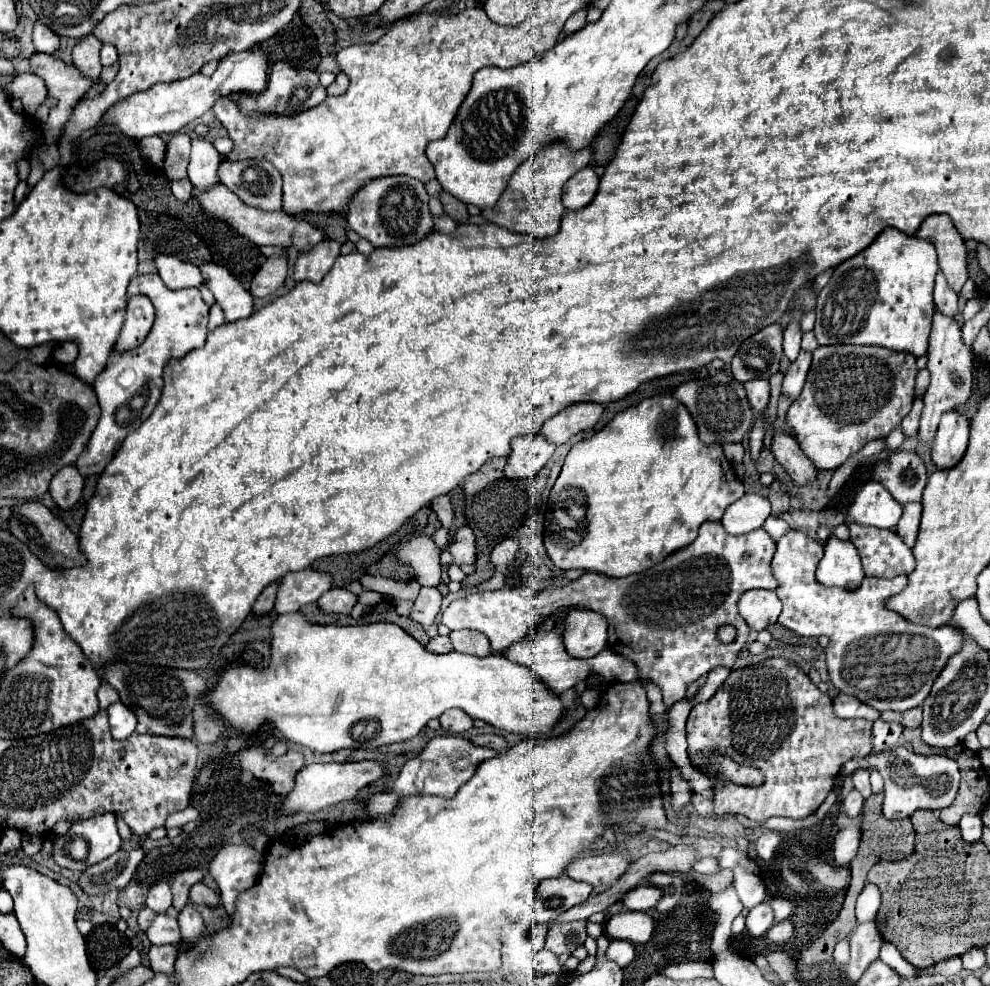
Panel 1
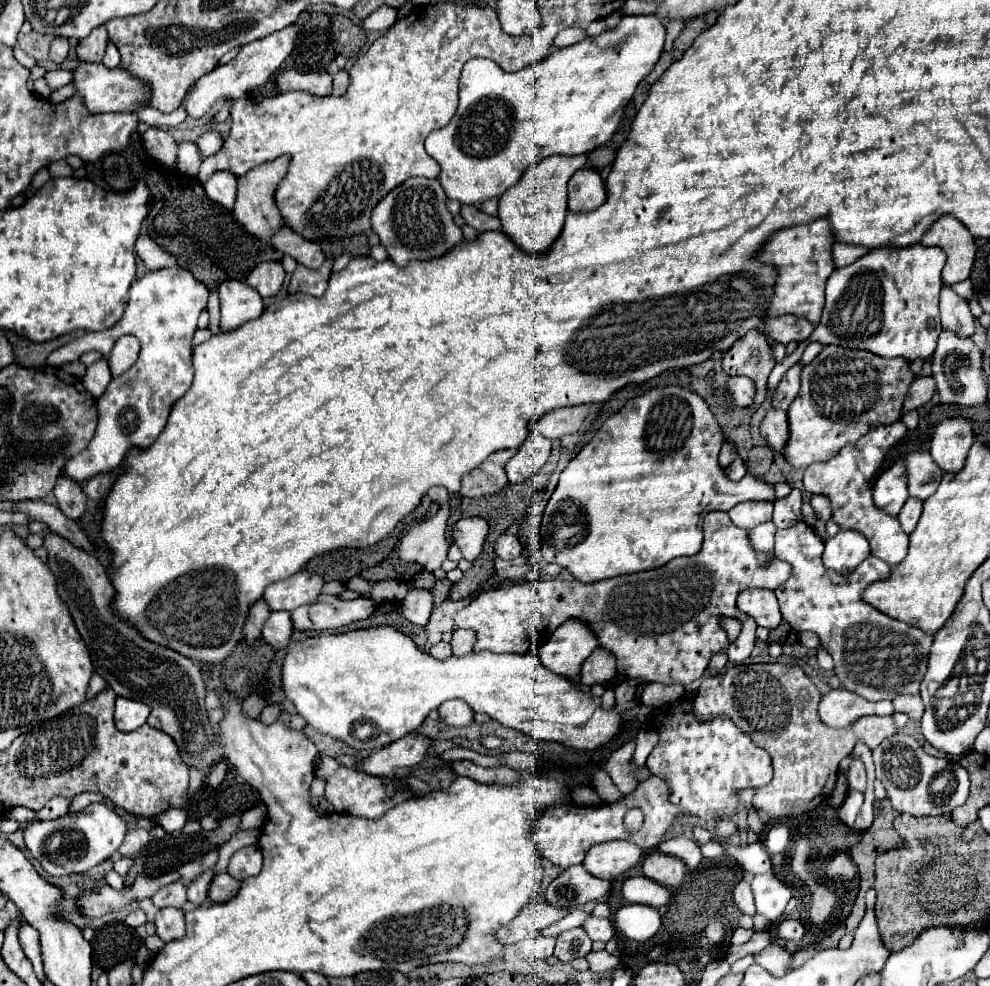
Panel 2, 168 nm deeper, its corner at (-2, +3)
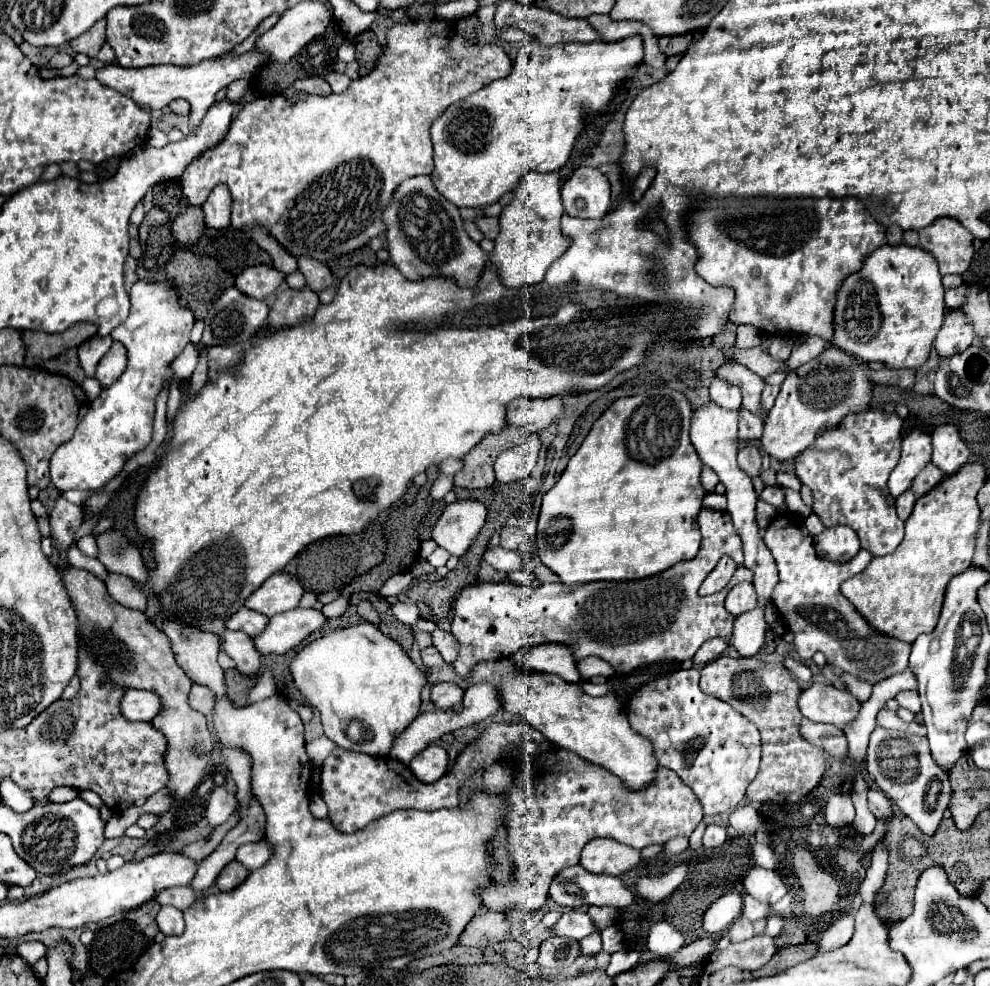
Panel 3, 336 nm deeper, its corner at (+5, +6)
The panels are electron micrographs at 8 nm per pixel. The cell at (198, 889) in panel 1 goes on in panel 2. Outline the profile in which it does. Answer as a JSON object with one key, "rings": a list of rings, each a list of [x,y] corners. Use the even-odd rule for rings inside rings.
{"rings":[[[219,873],[209,887],[209,899],[213,903],[225,903],[229,899],[233,899],[237,895],[237,891],[241,889],[241,883],[237,879],[233,879],[229,873]]]}

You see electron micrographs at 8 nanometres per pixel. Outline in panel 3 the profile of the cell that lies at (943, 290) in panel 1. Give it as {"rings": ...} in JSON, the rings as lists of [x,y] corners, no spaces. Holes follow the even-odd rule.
{"rings":[[[948,310],[944,324],[934,340],[934,348],[940,356],[950,356],[968,348],[974,340],[974,328],[962,310]]]}

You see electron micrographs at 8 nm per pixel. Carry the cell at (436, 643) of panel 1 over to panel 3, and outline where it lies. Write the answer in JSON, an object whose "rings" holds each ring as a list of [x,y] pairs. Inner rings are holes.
{"rings":[[[428,646],[428,648],[422,650],[422,662],[428,668],[440,668],[444,664],[444,660],[442,660],[442,656],[440,656],[436,646]]]}

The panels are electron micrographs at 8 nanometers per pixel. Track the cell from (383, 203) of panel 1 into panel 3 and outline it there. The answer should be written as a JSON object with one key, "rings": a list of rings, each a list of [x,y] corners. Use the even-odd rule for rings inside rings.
{"rings":[[[412,176],[404,180],[396,188],[390,204],[382,210],[382,222],[386,224],[384,234],[390,262],[404,278],[418,280],[422,276],[452,276],[460,286],[476,284],[488,256],[464,232],[458,208],[434,188],[430,176]]]}

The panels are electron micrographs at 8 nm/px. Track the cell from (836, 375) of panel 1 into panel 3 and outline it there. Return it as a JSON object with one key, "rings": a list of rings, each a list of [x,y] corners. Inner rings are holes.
{"rings":[[[826,346],[818,358],[786,376],[776,404],[764,420],[764,434],[760,438],[762,450],[780,462],[794,460],[812,446],[824,430],[838,426],[848,414],[868,410],[872,392],[874,382],[870,380],[870,366],[834,346]]]}

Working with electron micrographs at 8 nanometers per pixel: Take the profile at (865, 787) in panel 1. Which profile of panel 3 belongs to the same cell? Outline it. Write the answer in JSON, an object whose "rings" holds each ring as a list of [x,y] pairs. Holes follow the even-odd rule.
{"rings":[[[804,718],[800,732],[810,744],[824,748],[832,758],[844,760],[848,756],[848,740],[842,730],[838,730],[830,724],[816,724],[816,722]]]}

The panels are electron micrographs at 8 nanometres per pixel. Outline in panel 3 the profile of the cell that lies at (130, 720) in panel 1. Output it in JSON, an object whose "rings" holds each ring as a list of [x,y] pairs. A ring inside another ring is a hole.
{"rings":[[[126,690],[120,700],[120,712],[126,720],[150,722],[160,712],[160,698],[146,690]]]}

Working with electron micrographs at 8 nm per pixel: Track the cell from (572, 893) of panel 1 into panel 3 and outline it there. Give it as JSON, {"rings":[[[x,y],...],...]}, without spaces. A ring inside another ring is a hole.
{"rings":[[[580,866],[566,868],[550,884],[550,898],[560,906],[614,906],[628,908],[634,902],[634,894],[614,876],[590,874]]]}

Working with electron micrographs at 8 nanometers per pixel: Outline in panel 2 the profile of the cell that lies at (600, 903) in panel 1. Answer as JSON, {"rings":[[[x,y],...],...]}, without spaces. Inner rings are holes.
{"rings":[[[531,901],[509,925],[499,927],[495,931],[495,937],[499,943],[503,943],[507,947],[507,945],[513,945],[513,943],[525,939],[525,935],[529,935],[529,933],[543,931],[551,923],[559,921],[563,915],[567,915],[565,909],[557,909],[549,903]]]}

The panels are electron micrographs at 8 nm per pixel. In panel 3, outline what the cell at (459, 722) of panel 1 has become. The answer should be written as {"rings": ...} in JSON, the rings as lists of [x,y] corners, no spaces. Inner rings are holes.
{"rings":[[[440,682],[432,686],[432,702],[438,710],[452,710],[456,704],[462,702],[464,690],[458,684],[450,684],[450,682]]]}

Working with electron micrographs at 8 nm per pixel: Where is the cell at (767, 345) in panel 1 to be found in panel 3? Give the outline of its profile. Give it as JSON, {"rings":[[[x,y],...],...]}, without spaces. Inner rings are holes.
{"rings":[[[742,408],[738,412],[738,438],[742,442],[754,442],[756,438],[762,436],[762,420],[758,420],[758,416],[746,412],[746,408]]]}

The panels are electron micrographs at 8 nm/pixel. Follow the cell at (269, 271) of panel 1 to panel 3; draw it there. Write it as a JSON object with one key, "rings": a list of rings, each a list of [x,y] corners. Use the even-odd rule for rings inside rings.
{"rings":[[[258,264],[246,268],[238,278],[236,278],[236,288],[252,298],[264,300],[268,294],[272,294],[280,282],[284,280],[284,274],[276,270],[274,266]]]}

